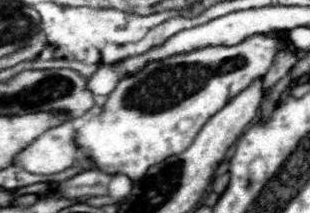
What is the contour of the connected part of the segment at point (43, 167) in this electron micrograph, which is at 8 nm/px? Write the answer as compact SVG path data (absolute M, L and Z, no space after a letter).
M66 121L60 127L42 133L28 149L24 149L16 163L30 173L54 175L76 163L76 153L82 153L74 145L74 123Z

